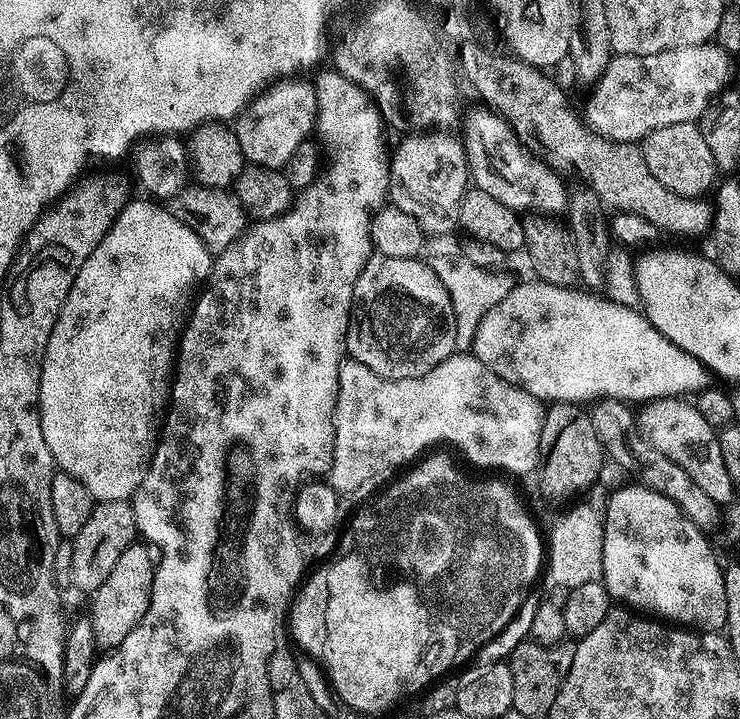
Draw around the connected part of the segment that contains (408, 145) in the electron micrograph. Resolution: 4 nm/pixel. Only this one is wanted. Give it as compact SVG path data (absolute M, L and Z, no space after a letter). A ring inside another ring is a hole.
M420 130L417 136L408 136L400 145L396 152L390 156L390 183L388 185L388 195L391 203L398 210L413 216L420 224L420 229L426 234L432 232L436 236L444 236L447 232L457 231L460 222L460 203L464 193L470 187L470 177L468 174L468 155L464 153L463 143L452 136L447 136L444 132L432 132L436 130Z

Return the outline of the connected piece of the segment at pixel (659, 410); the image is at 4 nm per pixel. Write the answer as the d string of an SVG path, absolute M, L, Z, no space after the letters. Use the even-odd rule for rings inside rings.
M669 398L666 400L650 400L643 405L638 412L638 432L648 439L648 444L660 456L665 456L669 465L677 464L690 474L690 478L696 477L696 464L712 464L716 456L722 456L720 449L720 437L717 429L702 418L702 414L696 408L695 403L684 398Z

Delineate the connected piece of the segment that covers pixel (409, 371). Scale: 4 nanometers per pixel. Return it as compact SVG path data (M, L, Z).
M373 254L369 256L352 295L352 315L348 317L348 337L344 347L351 359L362 362L374 374L387 380L418 378L430 374L434 366L441 364L447 356L457 351L454 306L446 286L434 274L431 263L420 258L390 258Z

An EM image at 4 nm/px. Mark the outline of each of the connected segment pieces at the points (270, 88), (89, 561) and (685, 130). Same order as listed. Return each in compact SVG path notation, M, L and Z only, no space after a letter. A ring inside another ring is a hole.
M280 78L275 82L269 83L268 86L263 89L263 91L252 96L244 111L241 112L239 116L235 117L234 131L236 133L236 137L238 138L238 146L242 146L242 154L244 155L245 161L247 161L249 165L257 168L275 168L277 170L283 169L285 166L292 163L292 156L294 153L296 153L296 151L298 151L298 149L306 143L309 137L313 135L316 126L316 90L315 87L312 87L309 84L309 81L307 84L306 81L300 79L304 78Z
M102 500L93 503L90 519L86 526L78 530L76 536L71 537L72 557L68 560L68 572L72 575L72 584L80 592L95 594L110 578L110 570L118 566L118 558L122 558L124 551L137 539L136 523L132 506L128 500Z
M699 123L654 128L649 136L639 141L638 147L650 174L654 174L666 190L674 190L679 196L701 197L711 186L712 179L718 176L716 163L706 147L706 140L702 138Z

